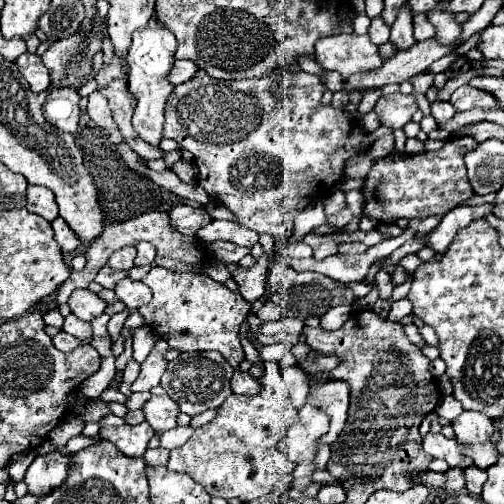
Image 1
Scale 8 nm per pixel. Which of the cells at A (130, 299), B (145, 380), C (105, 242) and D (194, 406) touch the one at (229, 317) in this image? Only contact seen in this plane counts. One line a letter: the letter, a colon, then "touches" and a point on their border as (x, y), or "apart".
A: touches (150, 297)
B: touches (165, 341)
C: touches (178, 271)
D: touches (214, 350)

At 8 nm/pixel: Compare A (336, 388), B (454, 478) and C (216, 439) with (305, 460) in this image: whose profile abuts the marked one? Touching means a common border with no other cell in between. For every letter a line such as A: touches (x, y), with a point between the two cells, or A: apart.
A: touches (328, 423)
B: apart
C: touches (293, 463)

